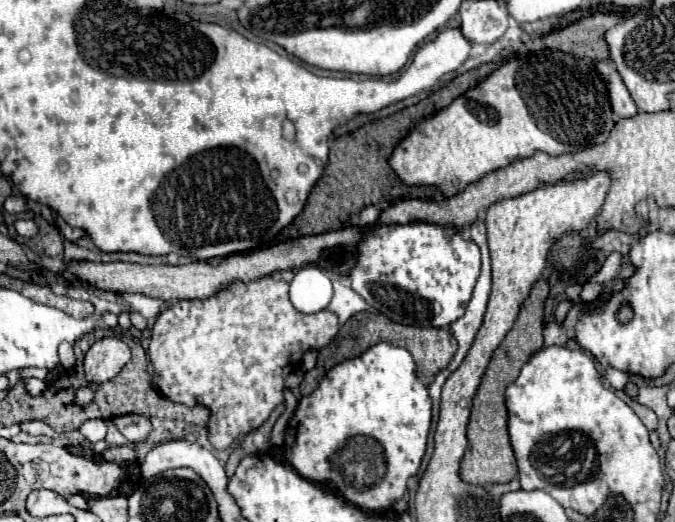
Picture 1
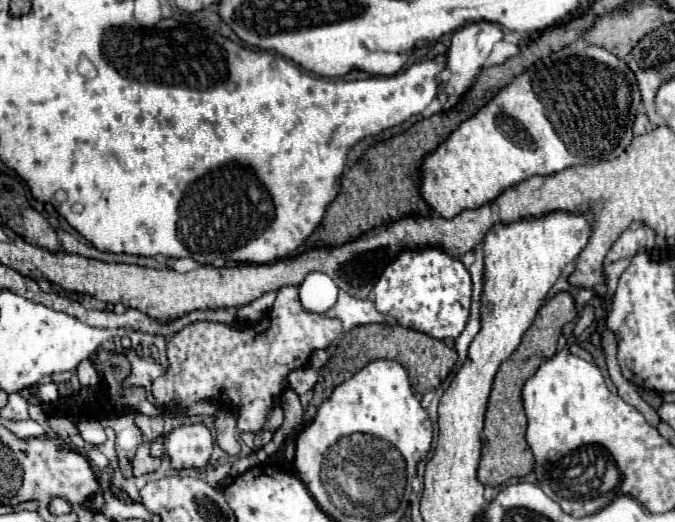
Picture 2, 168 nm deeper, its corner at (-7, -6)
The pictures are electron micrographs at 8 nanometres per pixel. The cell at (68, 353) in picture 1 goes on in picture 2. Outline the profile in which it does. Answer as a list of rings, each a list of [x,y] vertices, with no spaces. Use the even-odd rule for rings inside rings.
[[[89,360],[79,362],[77,376],[79,376],[81,386],[95,386],[99,382],[99,376],[97,376],[97,372],[95,372],[95,368],[93,368],[93,364]]]

